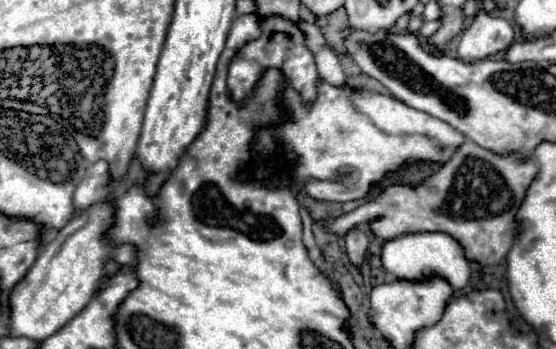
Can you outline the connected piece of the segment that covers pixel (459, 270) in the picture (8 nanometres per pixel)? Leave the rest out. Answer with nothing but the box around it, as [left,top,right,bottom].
[381,233,471,285]

